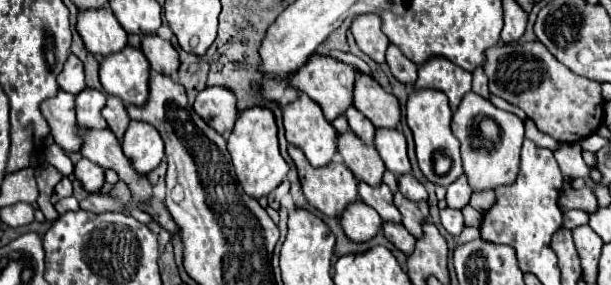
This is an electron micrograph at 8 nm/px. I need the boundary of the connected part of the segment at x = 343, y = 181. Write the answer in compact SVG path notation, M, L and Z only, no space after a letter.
M289 145L289 155L291 155L293 163L297 165L301 189L303 189L303 195L305 195L305 199L307 199L307 203L311 207L315 207L317 211L321 211L327 217L341 217L345 207L349 203L357 201L357 197L359 197L359 181L353 177L353 173L343 163L333 161L333 163L329 163L325 167L315 169L315 167L309 165L309 161L303 155L303 151L297 149L297 147L291 147L291 145Z

